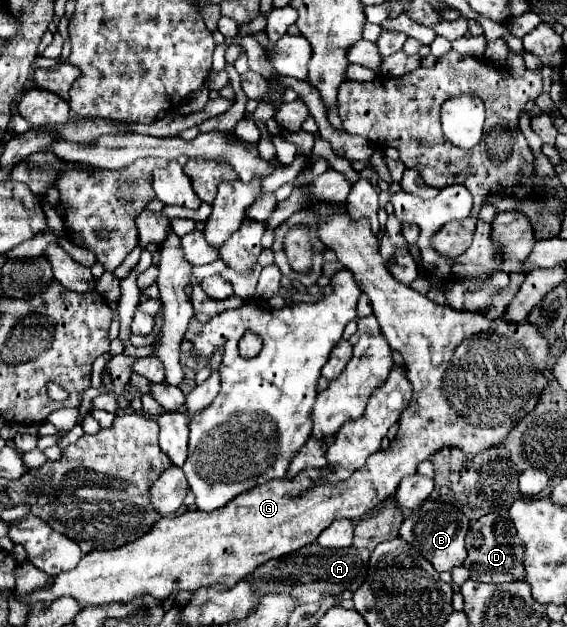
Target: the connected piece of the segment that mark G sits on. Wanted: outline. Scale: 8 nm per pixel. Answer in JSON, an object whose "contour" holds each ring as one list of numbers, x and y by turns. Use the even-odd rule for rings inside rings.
{"contour":[[319,205,311,209,317,215,327,217,329,221,323,223,317,229,317,237,335,251,339,263,349,269,355,275,355,281,359,289,371,299,373,313,381,325,383,335,387,337,393,351,399,351,405,369,407,379,413,387,413,399,409,409,401,415,401,425,397,437,391,441,387,451,377,451,367,459,367,465,357,469,349,479,337,483,337,485,315,485,311,475,297,477,293,481,281,479,281,481,269,481,265,485,257,485,257,489,245,491,225,509,215,509,211,513,207,511,187,511,181,517,163,517,153,525,145,537,139,537,137,541,131,541,129,545,101,551,95,549,93,553,83,555,79,565,71,569,69,573,61,573,53,577,49,585,45,585,39,591,33,591,29,595,21,595,21,603,33,607,35,603,51,605,55,599,69,595,73,597,81,607,87,605,105,605,105,603,129,603,137,597,157,597,159,601,165,601,169,595,177,591,195,591,199,587,211,587,211,585,225,585,231,589,237,581,241,581,245,575,255,571,261,563,283,557,291,551,297,551,305,545,311,545,319,533,337,517,357,519,367,515,377,505,385,503,393,493,397,491,397,485,403,477,413,475,415,467,429,459,433,453,445,447,459,447,467,457,473,457,497,443,501,443,507,433,525,417,531,413,537,405,539,393,547,385,547,379,543,371,547,369,549,359,549,345,539,331,529,325,517,325,507,323,503,317,487,319,481,313,471,311,455,311,447,305,437,305,429,301,425,295,417,293,415,289,403,285,397,281,385,267,381,255,379,255,379,241,369,229,369,221,351,221,343,205],[433,355,443,355,443,365,433,365]]}

